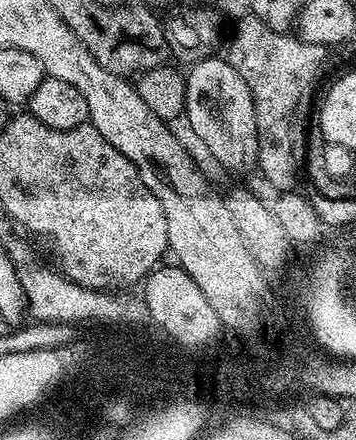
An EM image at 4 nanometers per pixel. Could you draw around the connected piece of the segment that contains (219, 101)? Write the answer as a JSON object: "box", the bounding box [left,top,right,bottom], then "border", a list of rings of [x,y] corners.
{"box":[184,54,259,172],"border":[[[214,54],[207,60],[200,60],[192,65],[185,76],[185,111],[184,119],[189,119],[189,128],[201,139],[201,144],[226,168],[229,172],[245,172],[257,168],[257,151],[259,150],[259,138],[255,126],[255,102],[251,98],[251,90],[247,82],[235,70],[235,66],[229,64],[228,59]]]}

